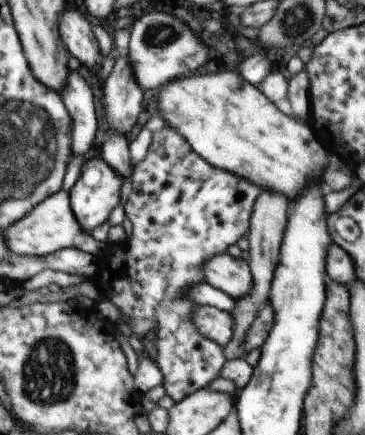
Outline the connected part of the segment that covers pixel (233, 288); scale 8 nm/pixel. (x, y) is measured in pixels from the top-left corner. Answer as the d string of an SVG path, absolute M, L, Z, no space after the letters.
M227 252L216 255L203 264L205 282L225 292L234 300L241 299L253 287L249 264L241 257L233 257Z

